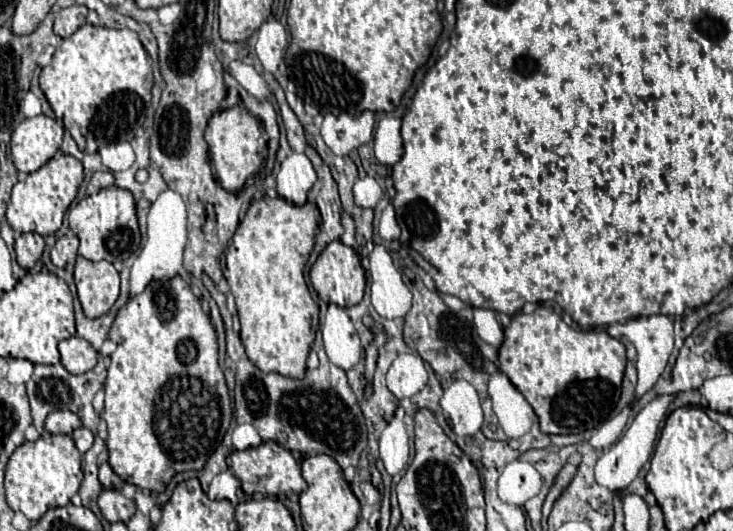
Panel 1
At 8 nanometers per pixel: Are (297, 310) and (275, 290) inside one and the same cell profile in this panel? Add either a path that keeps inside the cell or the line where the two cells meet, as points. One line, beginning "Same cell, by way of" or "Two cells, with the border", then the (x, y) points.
Same cell, by way of (275, 308)

